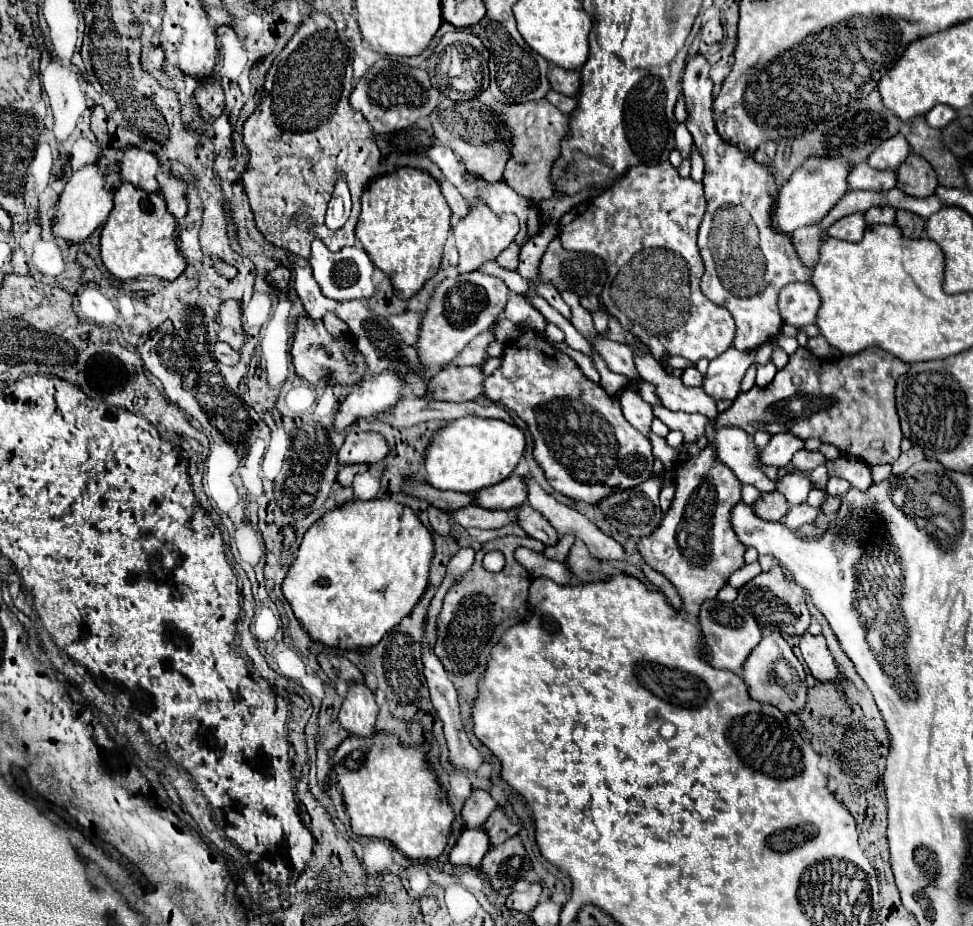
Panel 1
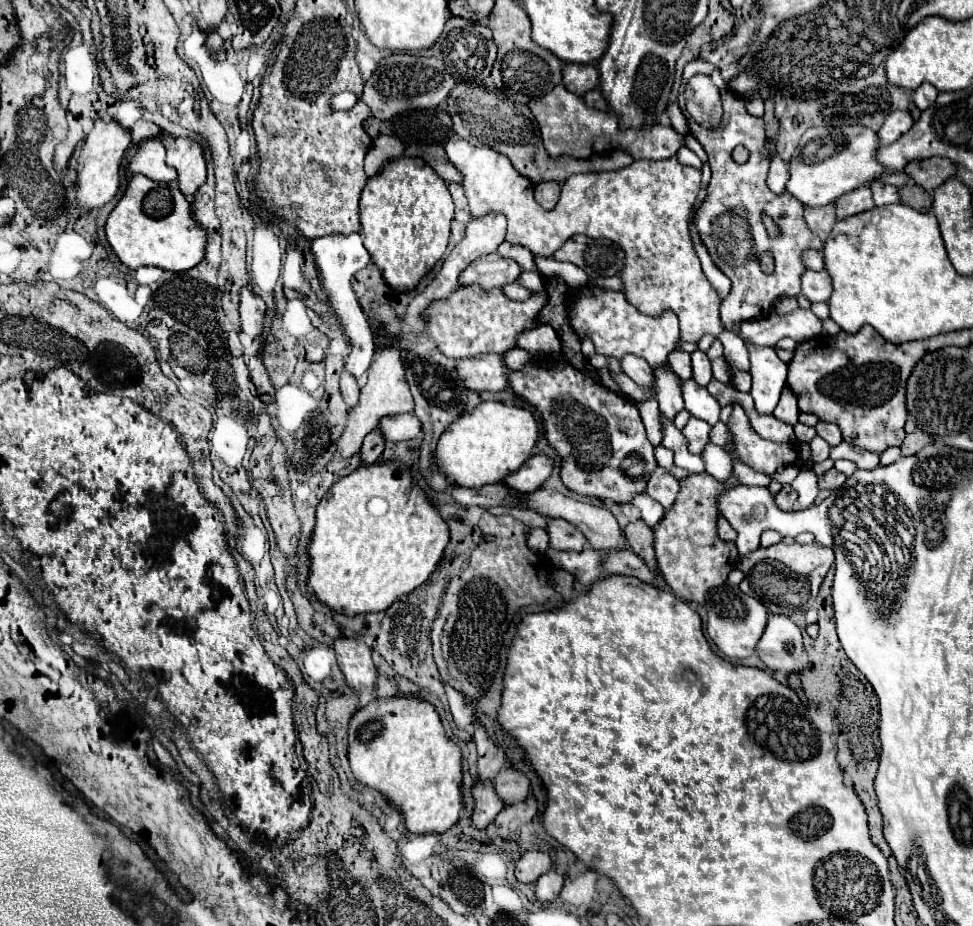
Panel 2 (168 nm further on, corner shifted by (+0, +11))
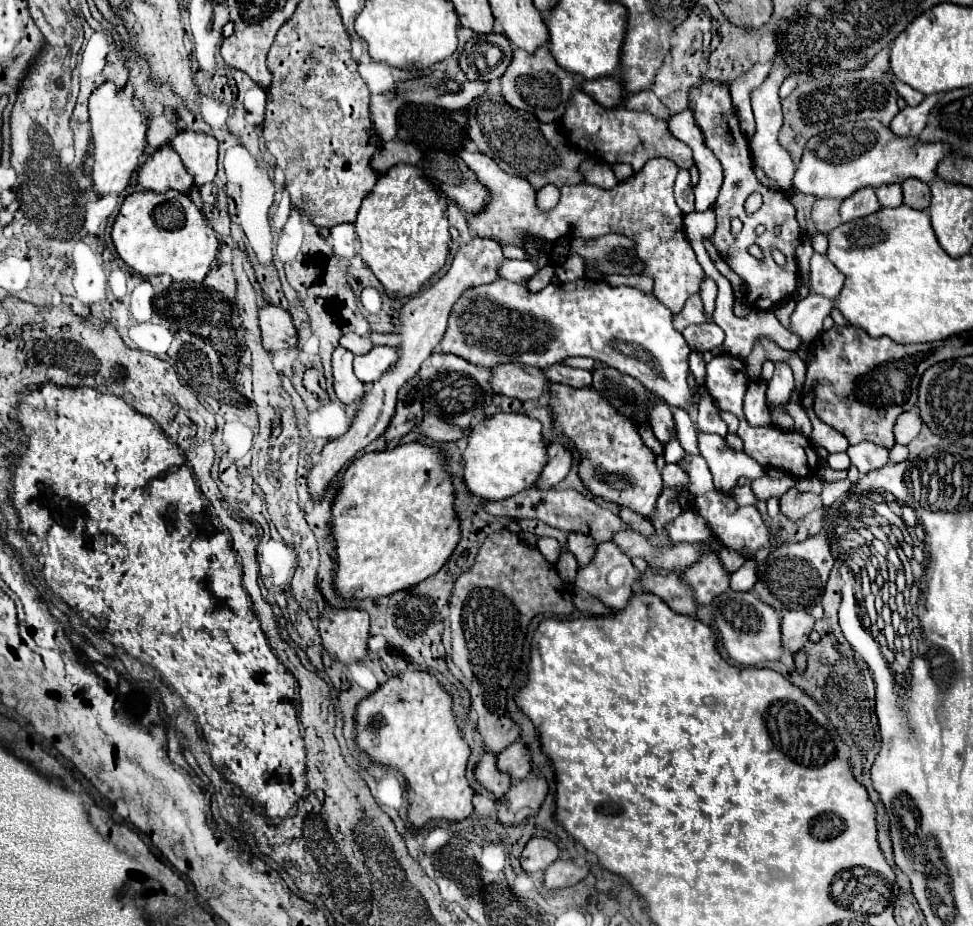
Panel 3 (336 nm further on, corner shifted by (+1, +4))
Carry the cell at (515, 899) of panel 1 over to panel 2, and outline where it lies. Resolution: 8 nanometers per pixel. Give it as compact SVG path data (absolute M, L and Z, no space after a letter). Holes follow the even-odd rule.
M525 852L515 868L515 878L521 884L535 884L551 868L551 858L543 852Z

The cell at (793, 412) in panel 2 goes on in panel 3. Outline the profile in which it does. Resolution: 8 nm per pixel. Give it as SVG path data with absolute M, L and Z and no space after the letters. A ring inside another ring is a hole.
M776 361L774 363L774 375L768 383L768 391L766 397L772 403L786 403L790 399L790 391L794 387L794 377L792 377L792 369L786 361Z

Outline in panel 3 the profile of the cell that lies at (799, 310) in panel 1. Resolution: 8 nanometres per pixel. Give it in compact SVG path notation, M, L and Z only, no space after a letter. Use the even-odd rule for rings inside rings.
M814 253L810 261L810 275L812 275L812 291L824 295L828 299L836 299L844 285L844 275L830 263L826 255Z

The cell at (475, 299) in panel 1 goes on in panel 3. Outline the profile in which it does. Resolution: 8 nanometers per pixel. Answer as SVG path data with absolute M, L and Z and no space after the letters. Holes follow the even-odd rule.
M506 259L500 267L500 277L514 283L526 283L536 271L538 271L538 265L530 259L524 259L524 261Z

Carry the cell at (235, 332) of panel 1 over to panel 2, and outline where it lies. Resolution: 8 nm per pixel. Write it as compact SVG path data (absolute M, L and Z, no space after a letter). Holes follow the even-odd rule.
M241 288L239 292L239 320L241 320L241 332L245 332L251 338L257 338L263 328L265 318L265 302L251 294L251 290Z

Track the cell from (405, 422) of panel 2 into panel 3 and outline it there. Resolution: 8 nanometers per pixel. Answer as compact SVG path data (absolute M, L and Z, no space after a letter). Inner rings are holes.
M426 415L420 423L420 433L424 433L430 441L442 443L442 441L462 441L468 437L468 431L462 431L446 421L440 421L438 417Z

